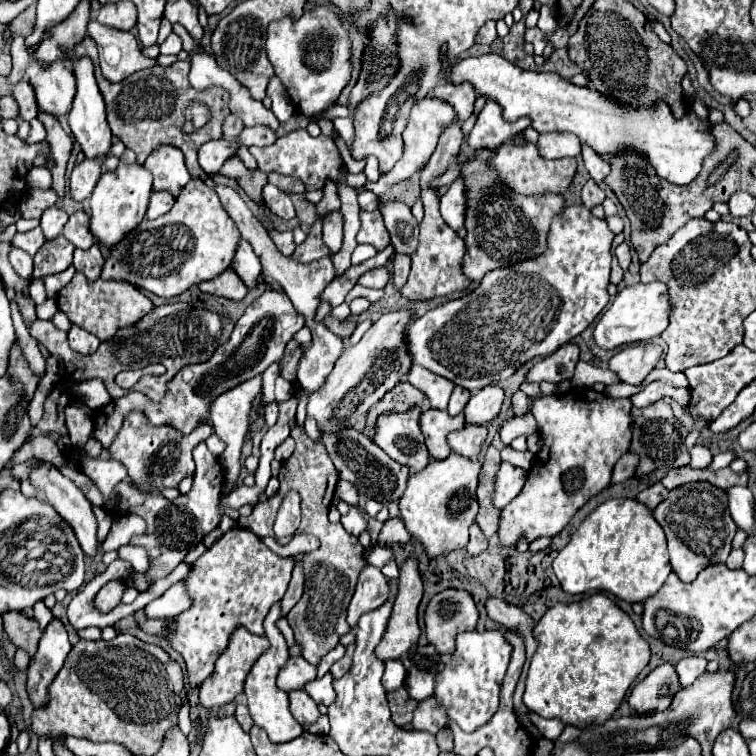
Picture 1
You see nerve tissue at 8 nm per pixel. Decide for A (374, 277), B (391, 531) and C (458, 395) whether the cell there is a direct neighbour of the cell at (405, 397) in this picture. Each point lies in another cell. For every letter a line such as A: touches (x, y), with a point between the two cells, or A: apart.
A: apart
B: apart
C: apart

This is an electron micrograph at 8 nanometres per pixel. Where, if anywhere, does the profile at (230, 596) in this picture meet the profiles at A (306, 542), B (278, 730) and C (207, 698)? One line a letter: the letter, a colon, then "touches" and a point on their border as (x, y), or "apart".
A: touches (274, 552)
B: touches (266, 616)
C: touches (226, 648)

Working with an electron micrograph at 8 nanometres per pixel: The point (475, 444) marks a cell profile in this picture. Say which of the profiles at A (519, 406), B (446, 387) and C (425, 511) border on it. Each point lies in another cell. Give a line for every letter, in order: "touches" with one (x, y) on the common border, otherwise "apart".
A: apart
B: apart
C: touches (463, 456)

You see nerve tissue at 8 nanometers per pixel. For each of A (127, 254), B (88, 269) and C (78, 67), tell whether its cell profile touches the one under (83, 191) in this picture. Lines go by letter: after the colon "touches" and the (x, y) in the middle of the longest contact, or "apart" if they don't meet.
A: apart
B: apart
C: touches (94, 157)

